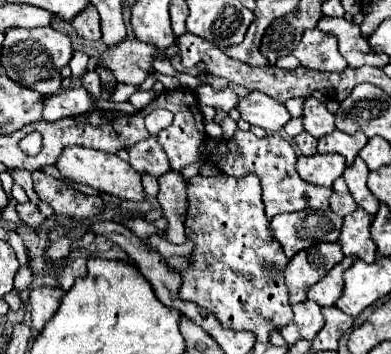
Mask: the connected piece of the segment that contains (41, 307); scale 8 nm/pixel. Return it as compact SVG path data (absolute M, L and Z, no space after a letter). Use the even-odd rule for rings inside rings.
M37 286L29 292L29 304L31 304L31 322L33 328L39 332L47 326L47 322L55 316L61 304L61 288L53 286Z

